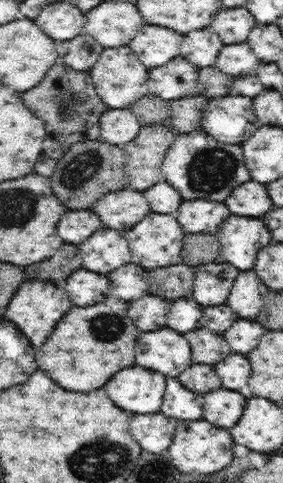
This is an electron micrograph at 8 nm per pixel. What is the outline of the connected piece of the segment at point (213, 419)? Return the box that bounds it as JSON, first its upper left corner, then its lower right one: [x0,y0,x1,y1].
[203,388,248,429]

